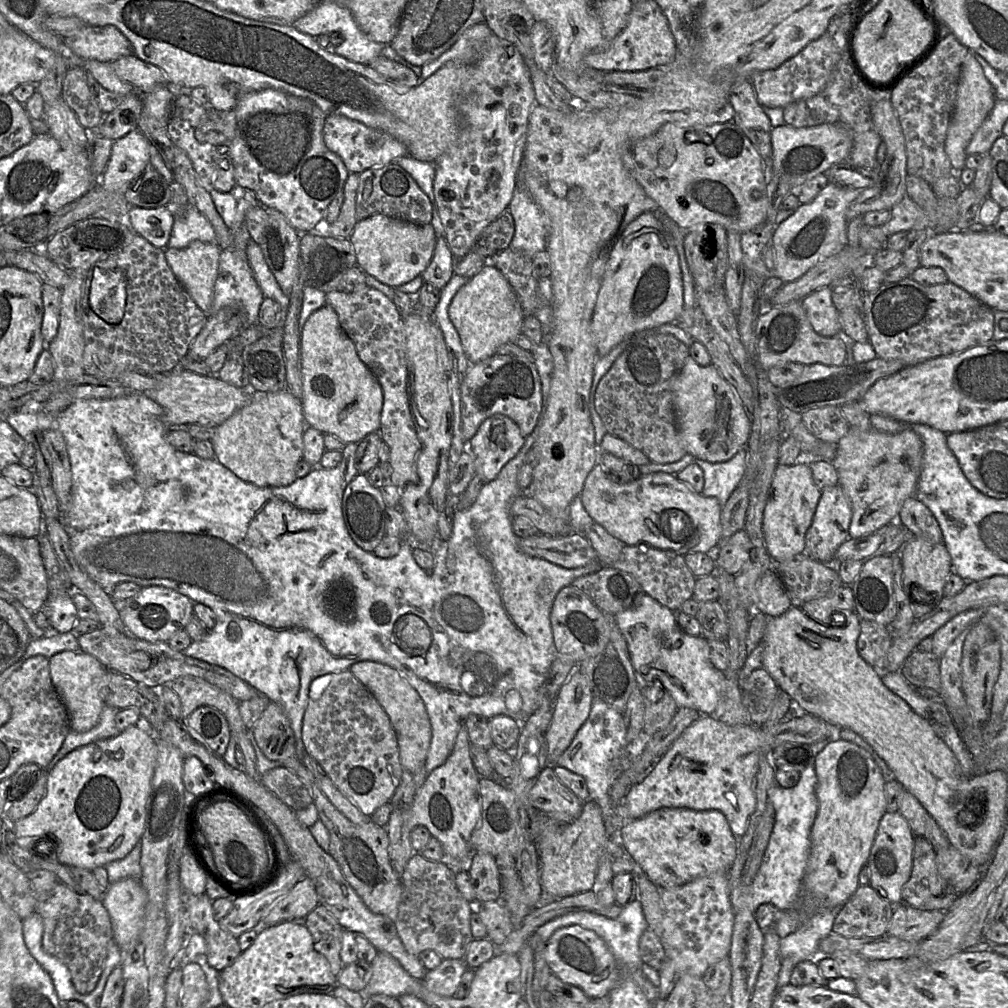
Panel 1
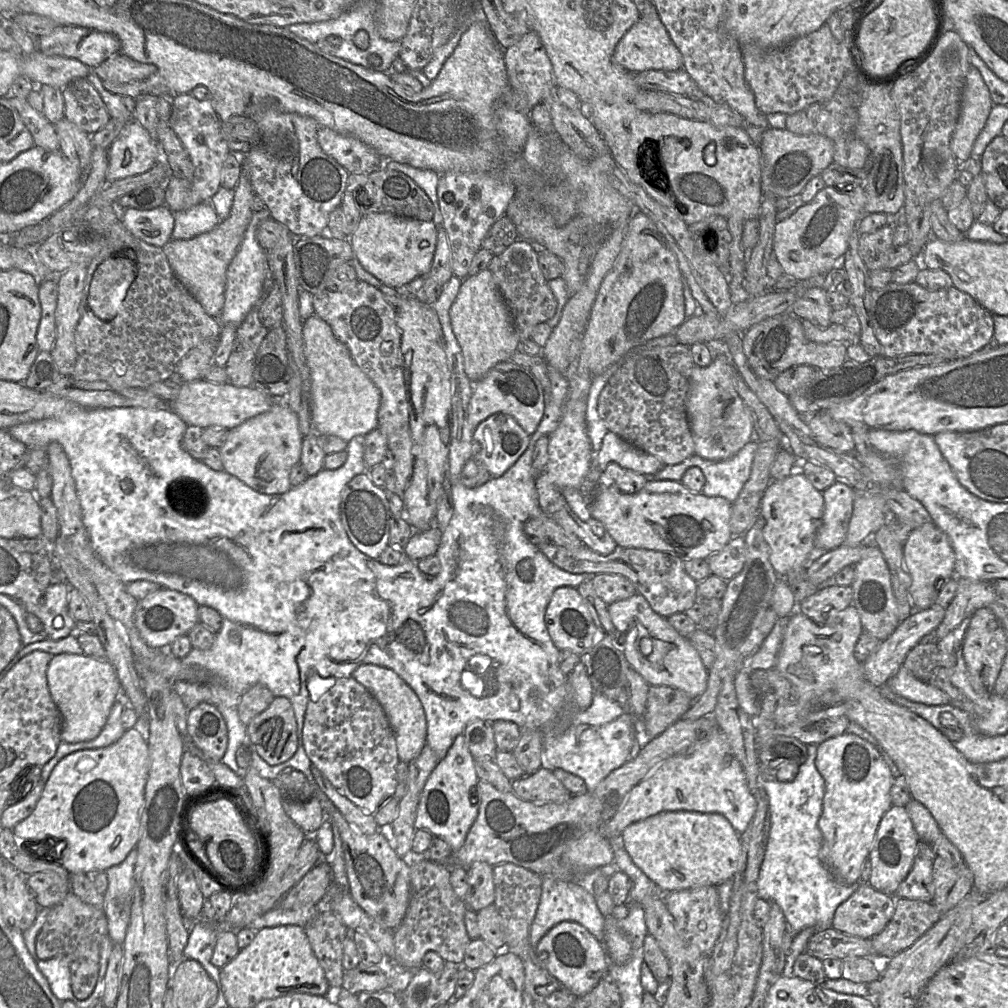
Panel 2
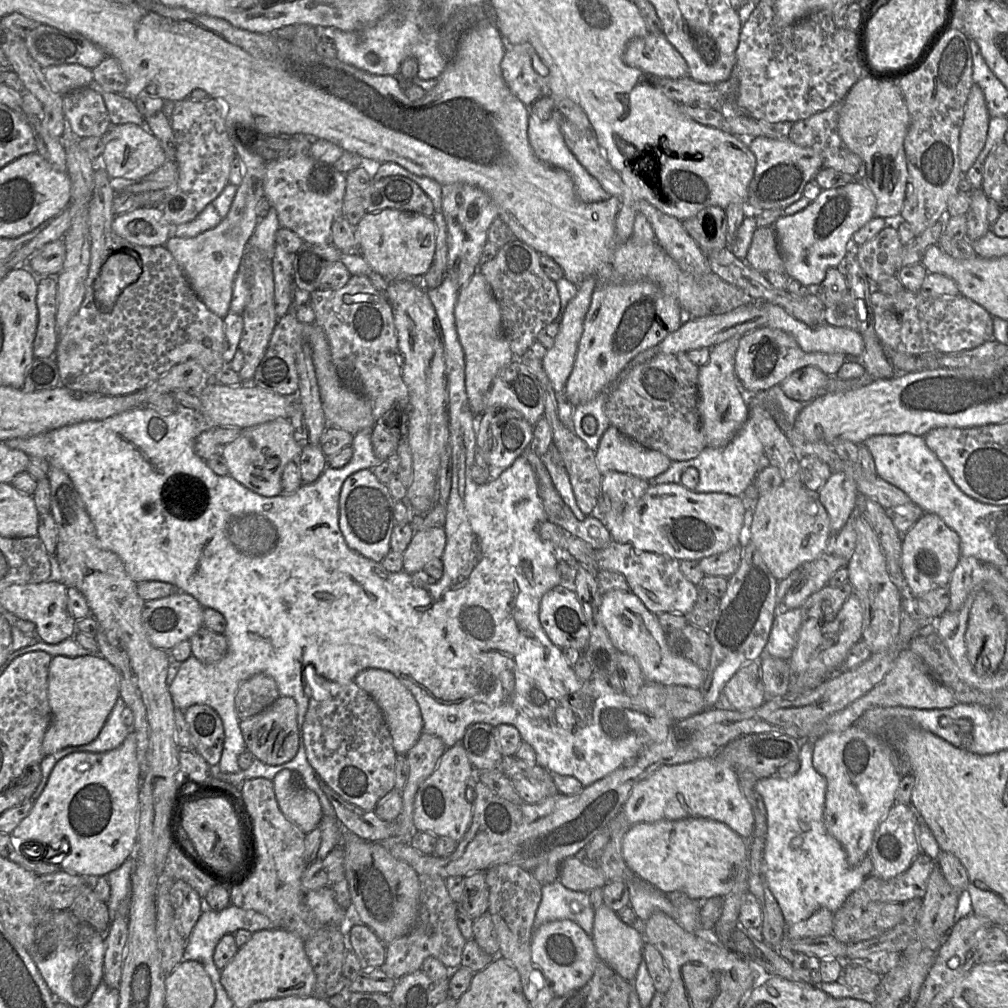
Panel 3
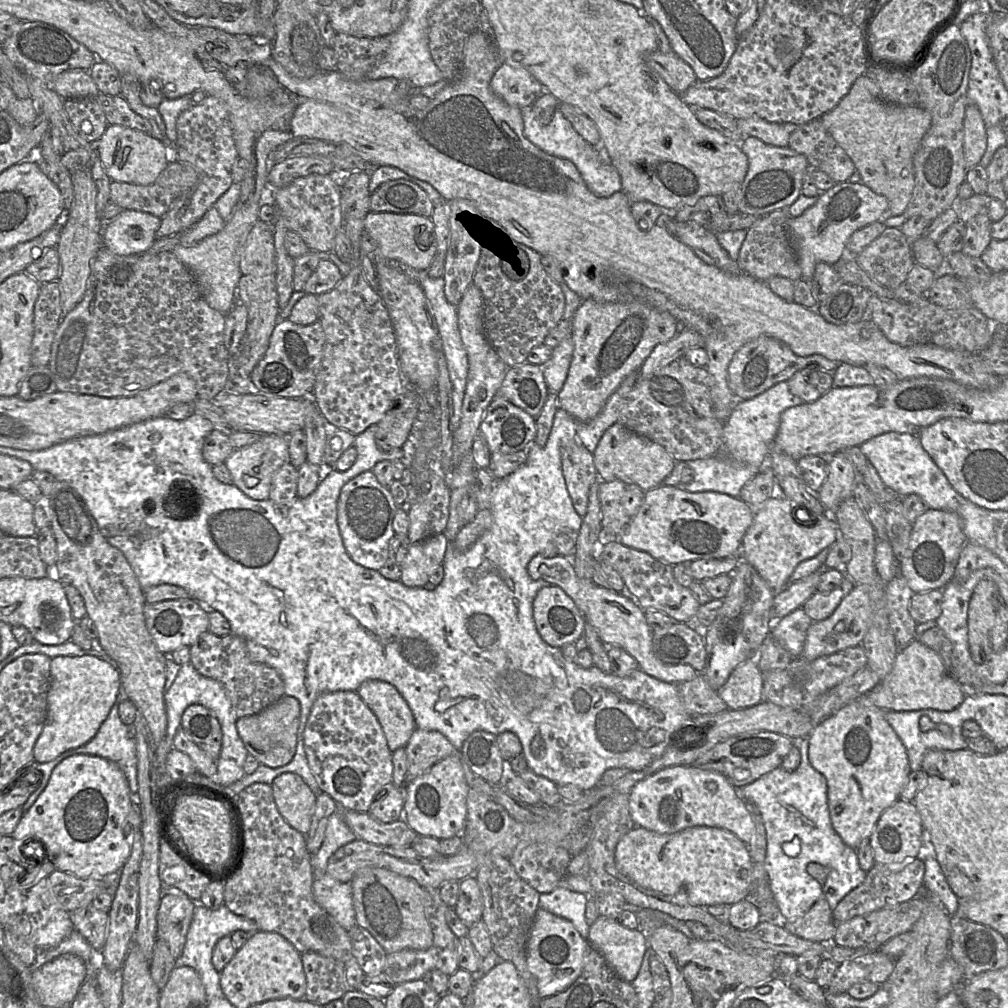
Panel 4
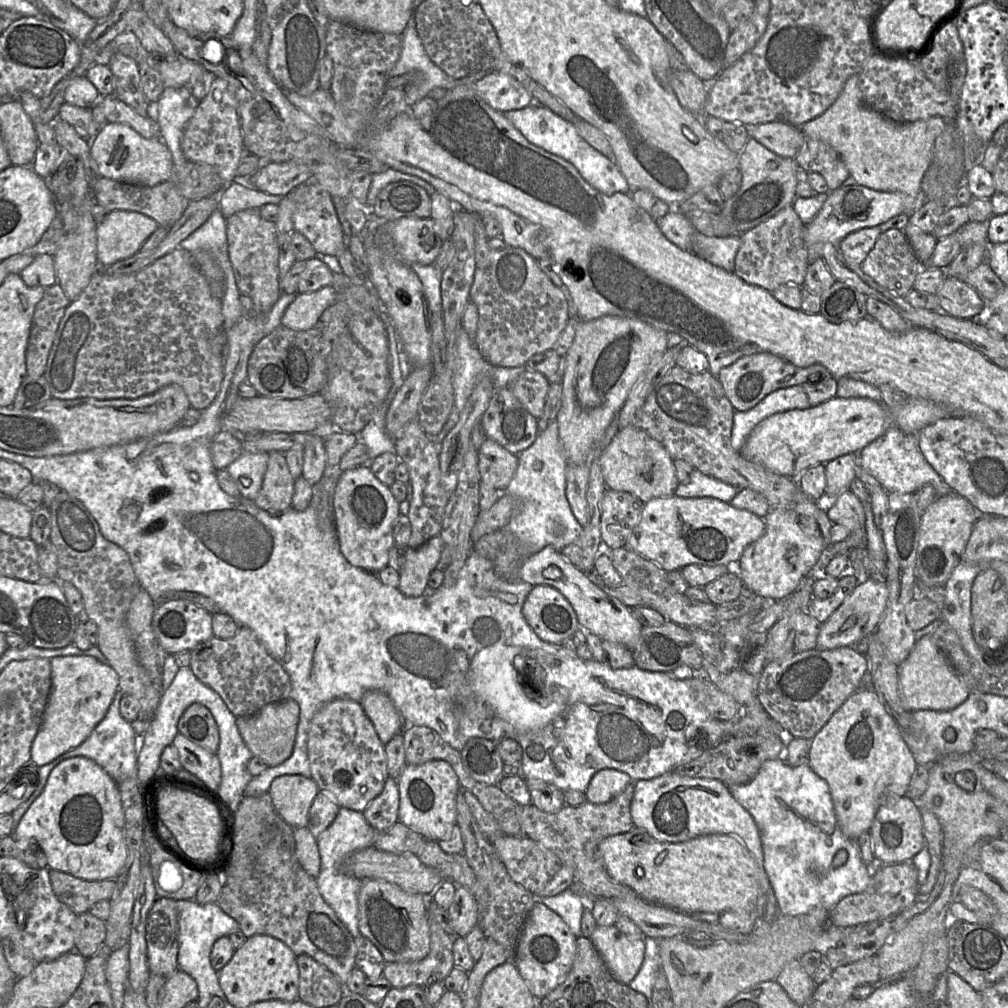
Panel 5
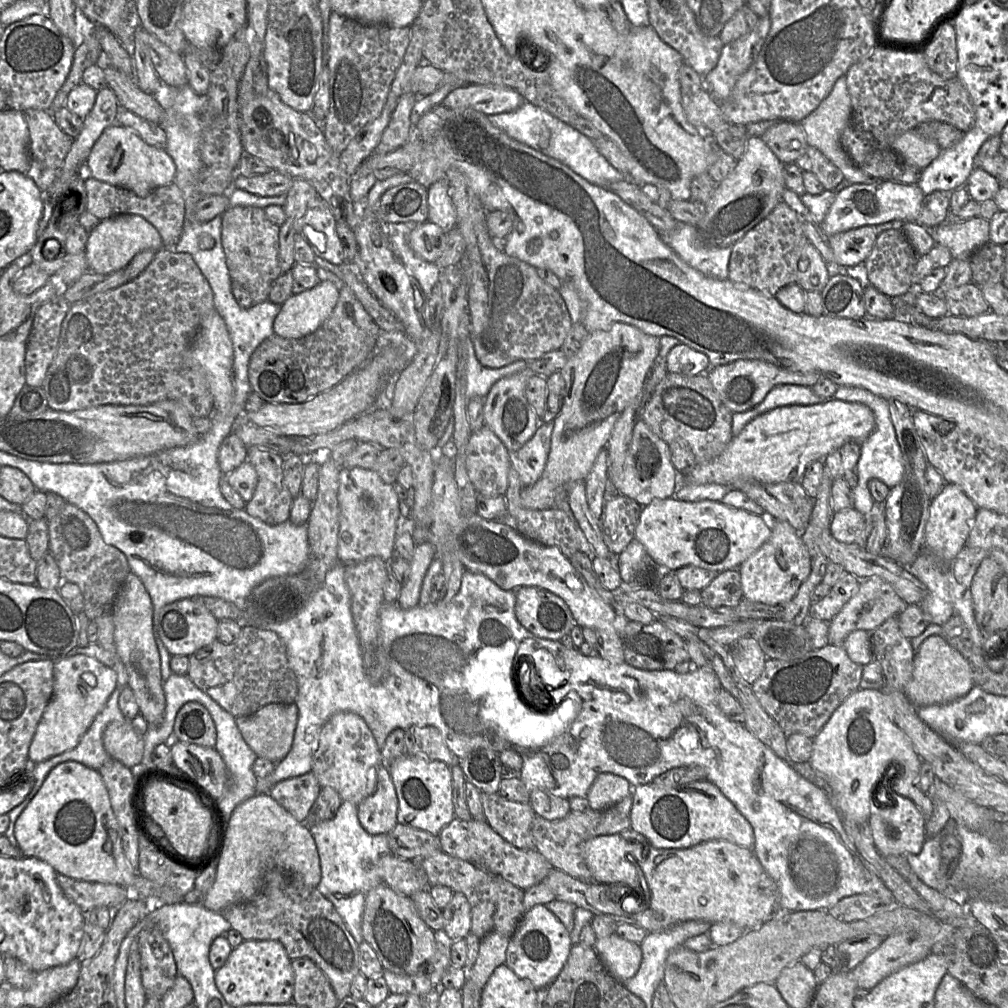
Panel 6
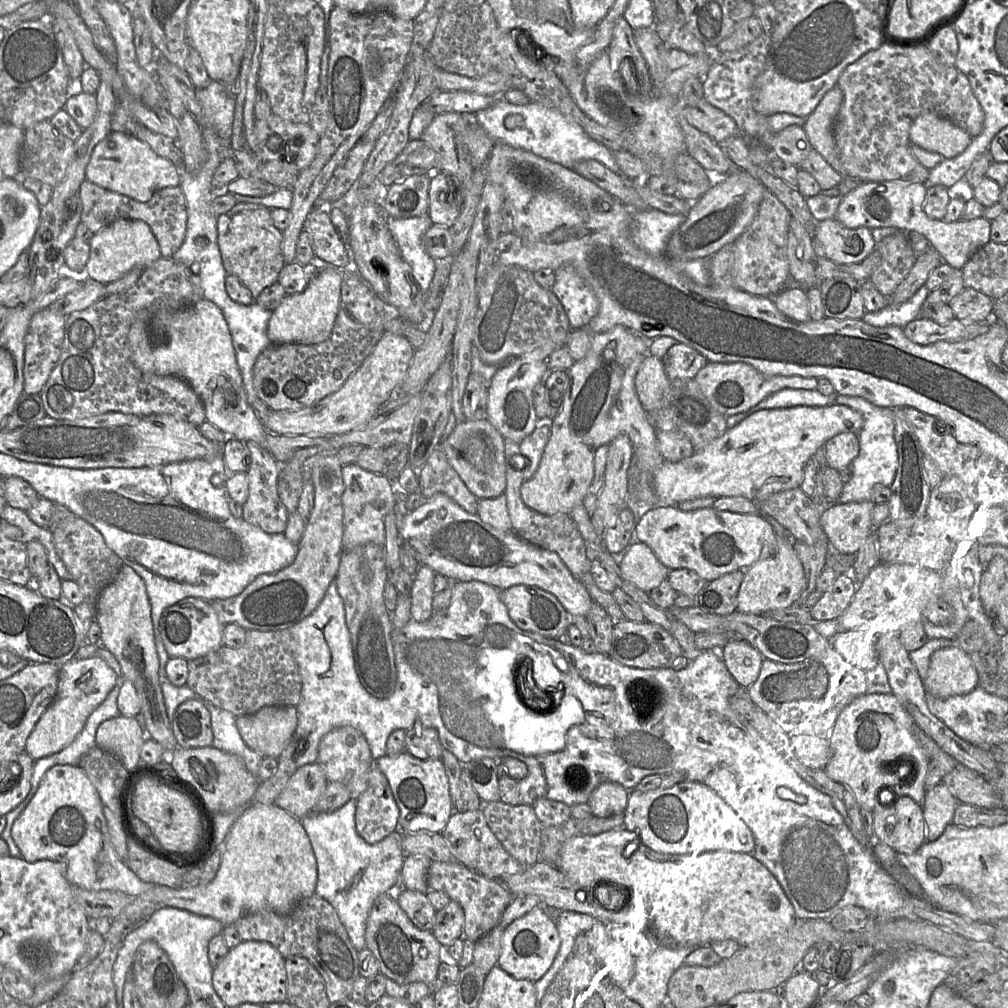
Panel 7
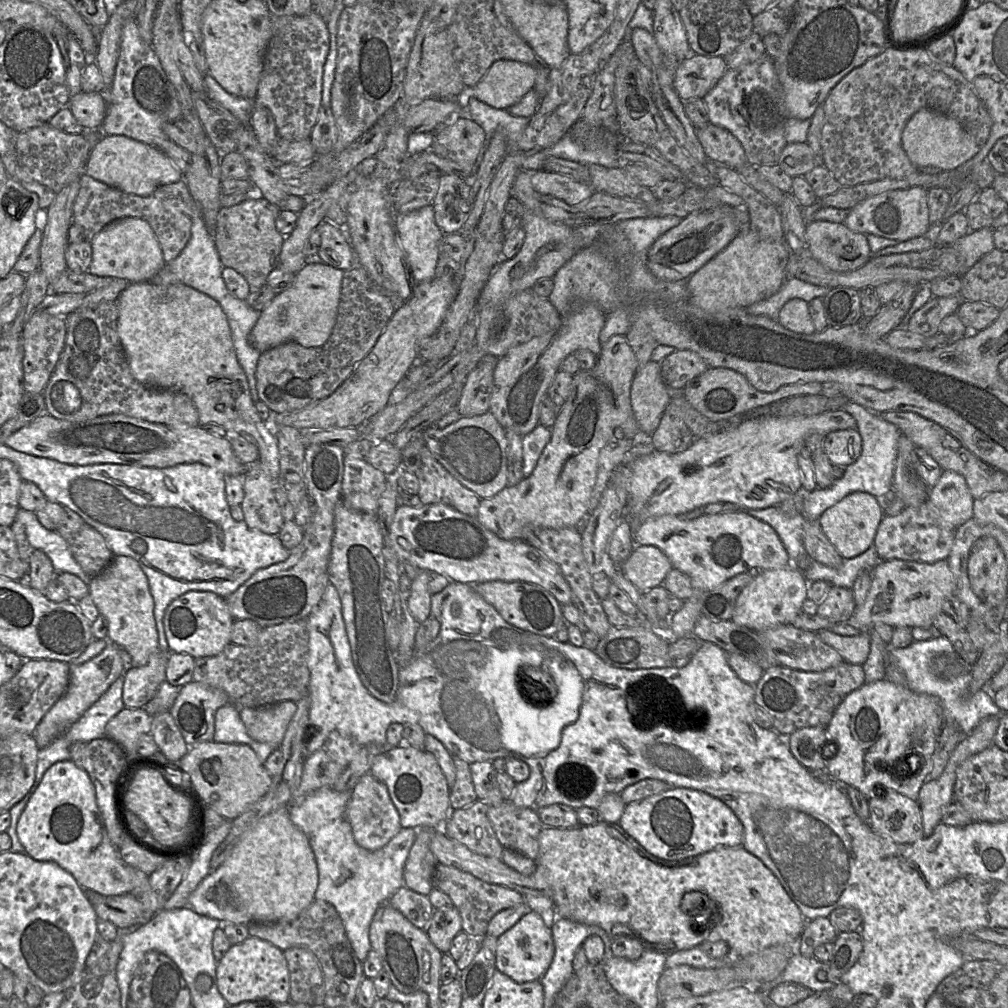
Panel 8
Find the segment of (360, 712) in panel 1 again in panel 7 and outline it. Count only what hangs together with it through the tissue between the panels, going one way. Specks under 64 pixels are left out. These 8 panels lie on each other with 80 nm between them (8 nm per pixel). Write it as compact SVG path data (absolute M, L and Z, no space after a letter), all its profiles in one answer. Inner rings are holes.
M352 726L335 728L322 738L317 762L323 767L330 782L342 782L347 785L352 799L357 799L367 789L369 773L376 763L366 737Z

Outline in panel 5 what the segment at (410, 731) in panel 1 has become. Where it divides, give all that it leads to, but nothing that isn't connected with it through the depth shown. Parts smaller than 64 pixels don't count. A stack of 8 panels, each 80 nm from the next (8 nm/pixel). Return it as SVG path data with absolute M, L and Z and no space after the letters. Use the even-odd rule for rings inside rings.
M371 689L360 702L384 745L395 735L404 733L404 719L387 693Z

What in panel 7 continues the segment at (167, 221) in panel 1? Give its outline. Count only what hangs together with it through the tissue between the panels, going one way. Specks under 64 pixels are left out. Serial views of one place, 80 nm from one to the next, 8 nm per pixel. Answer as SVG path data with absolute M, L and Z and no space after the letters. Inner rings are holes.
M119 219L92 233L89 240L90 255L84 277L104 285L121 279L135 267L145 268L163 258L155 235L150 226L142 220Z

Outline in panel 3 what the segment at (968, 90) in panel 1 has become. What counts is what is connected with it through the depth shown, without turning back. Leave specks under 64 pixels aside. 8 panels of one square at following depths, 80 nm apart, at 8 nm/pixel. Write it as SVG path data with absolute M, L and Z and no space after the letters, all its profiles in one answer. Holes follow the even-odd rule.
M973 83L959 137L960 169L963 174L975 163L985 145L989 120L983 91Z

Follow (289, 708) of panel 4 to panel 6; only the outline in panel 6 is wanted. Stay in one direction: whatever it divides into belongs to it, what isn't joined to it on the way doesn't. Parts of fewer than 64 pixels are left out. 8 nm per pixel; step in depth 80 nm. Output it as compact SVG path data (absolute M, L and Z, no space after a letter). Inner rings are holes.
M270 703L251 715L236 717L236 723L258 757L277 763L292 747L298 717L296 703Z

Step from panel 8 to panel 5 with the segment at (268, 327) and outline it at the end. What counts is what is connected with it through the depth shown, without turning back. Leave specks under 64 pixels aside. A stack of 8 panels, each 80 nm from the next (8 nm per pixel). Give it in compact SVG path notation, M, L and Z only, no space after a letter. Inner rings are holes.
M325 286L315 292L297 294L285 310L281 324L296 331L312 328L336 299L337 291Z

